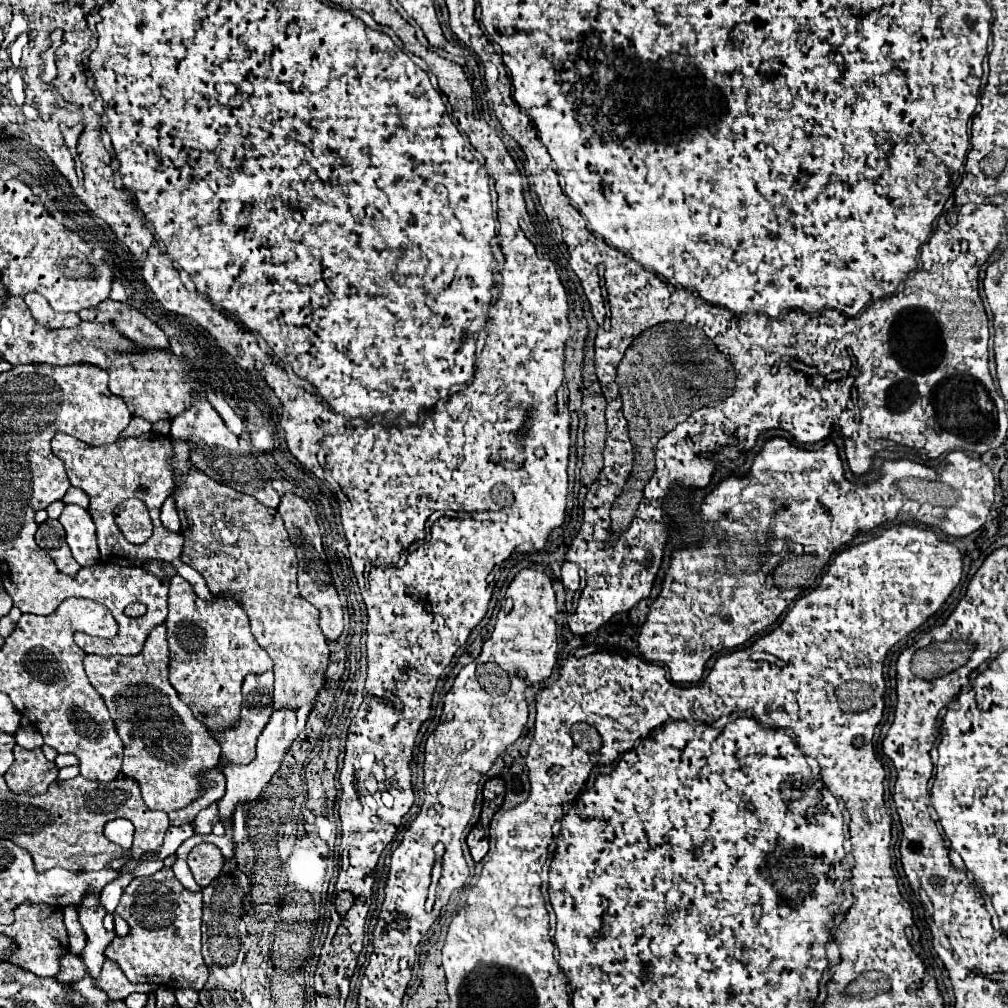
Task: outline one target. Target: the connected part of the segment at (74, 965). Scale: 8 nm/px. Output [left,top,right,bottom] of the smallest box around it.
[54,954,86,982]

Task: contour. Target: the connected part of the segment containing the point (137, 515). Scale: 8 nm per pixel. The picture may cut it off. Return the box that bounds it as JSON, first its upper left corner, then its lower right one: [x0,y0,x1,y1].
[114,498,152,544]

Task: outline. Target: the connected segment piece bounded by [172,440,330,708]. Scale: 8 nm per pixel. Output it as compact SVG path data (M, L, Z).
M174 440L174 464L176 484L182 486L176 496L176 510L180 514L180 534L184 536L182 562L198 570L212 594L234 594L234 598L248 610L252 634L256 642L274 660L274 708L300 708L316 700L316 694L324 688L328 668L328 644L318 626L318 610L308 604L296 588L296 552L288 540L284 522L276 508L262 506L256 498L240 494L224 484L208 480L206 474L188 466L188 446L182 440Z

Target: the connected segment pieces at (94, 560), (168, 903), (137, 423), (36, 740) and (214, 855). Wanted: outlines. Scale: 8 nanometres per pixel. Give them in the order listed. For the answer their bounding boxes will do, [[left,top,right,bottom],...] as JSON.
[[58,504,100,566],[105,868,210,992],[118,416,152,442],[14,726,44,750],[188,844,224,886]]

